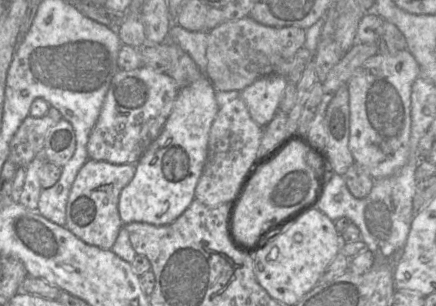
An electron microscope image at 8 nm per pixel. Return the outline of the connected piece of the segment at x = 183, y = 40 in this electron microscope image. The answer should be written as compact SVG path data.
M173 23L169 28L166 41L177 44L188 53L201 72L205 74L207 67L207 37L208 31L188 31L177 23Z

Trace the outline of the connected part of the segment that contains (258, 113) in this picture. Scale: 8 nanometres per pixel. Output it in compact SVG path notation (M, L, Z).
M271 74L260 77L240 92L251 118L261 127L268 125L279 110L287 76Z

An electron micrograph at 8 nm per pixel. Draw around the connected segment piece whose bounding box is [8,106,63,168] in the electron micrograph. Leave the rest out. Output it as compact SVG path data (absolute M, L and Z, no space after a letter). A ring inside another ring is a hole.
M50 106L45 116L28 116L20 125L9 145L8 160L17 167L27 168L36 155L44 148L50 128L63 118L55 107Z

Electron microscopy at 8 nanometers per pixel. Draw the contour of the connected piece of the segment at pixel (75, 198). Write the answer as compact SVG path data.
M88 159L78 172L66 207L66 227L85 243L111 249L124 226L119 214L119 197L136 172L136 164L112 164Z

